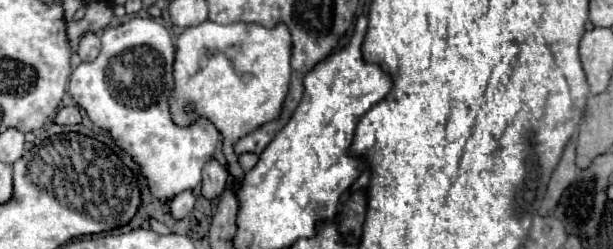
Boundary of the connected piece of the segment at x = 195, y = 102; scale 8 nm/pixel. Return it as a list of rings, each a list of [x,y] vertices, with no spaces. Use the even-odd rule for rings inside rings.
[[[204,21],[202,25],[188,27],[176,39],[176,49],[174,97],[170,97],[174,121],[178,121],[178,125],[186,125],[186,121],[190,121],[190,117],[182,117],[182,105],[186,105],[206,115],[218,127],[224,135],[228,171],[232,173],[234,187],[238,189],[242,185],[244,171],[236,157],[228,155],[234,155],[232,145],[238,137],[244,137],[260,125],[280,117],[290,87],[290,31],[286,23],[264,27],[260,23],[244,21],[230,25]]]

